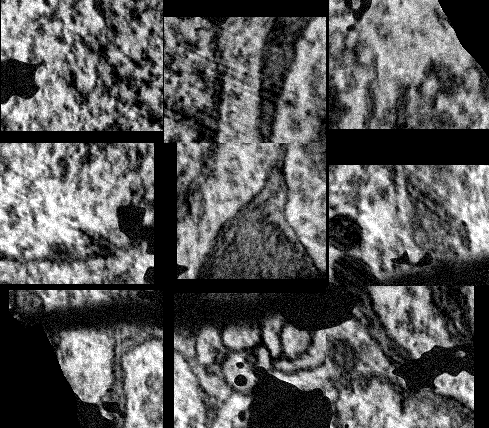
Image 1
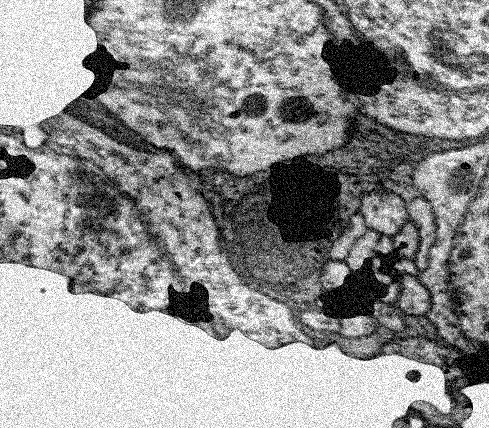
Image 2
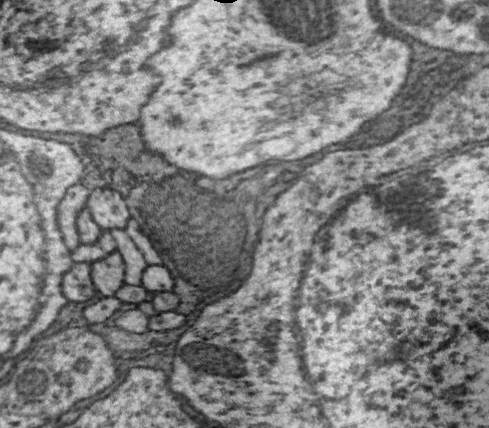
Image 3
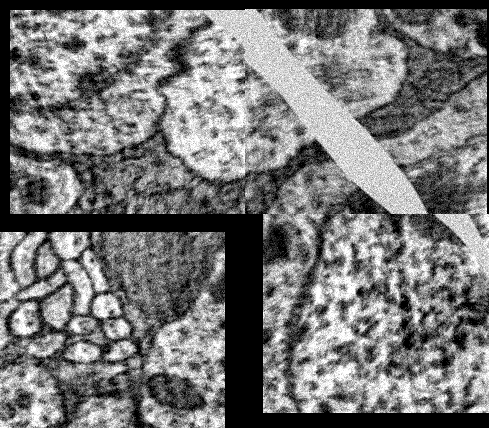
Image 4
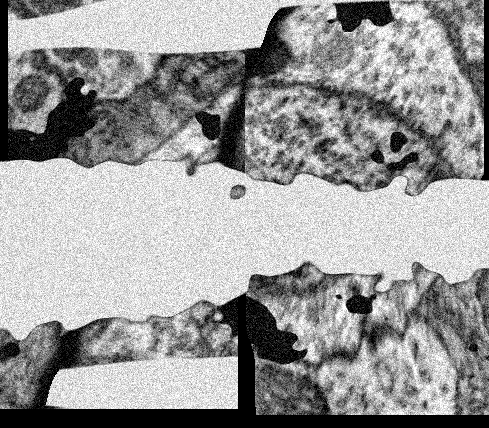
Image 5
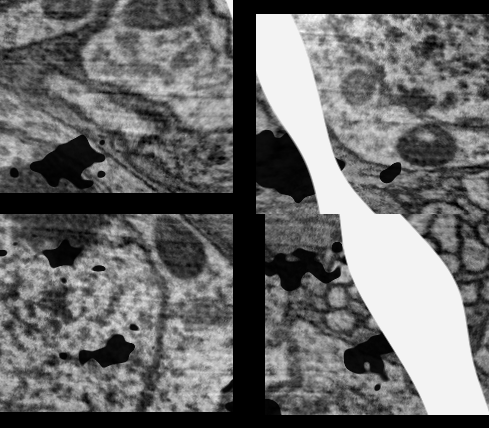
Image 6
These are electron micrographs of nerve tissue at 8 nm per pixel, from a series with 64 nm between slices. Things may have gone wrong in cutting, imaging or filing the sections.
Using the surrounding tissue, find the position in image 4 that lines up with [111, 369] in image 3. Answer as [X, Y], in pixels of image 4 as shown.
[65, 406]

